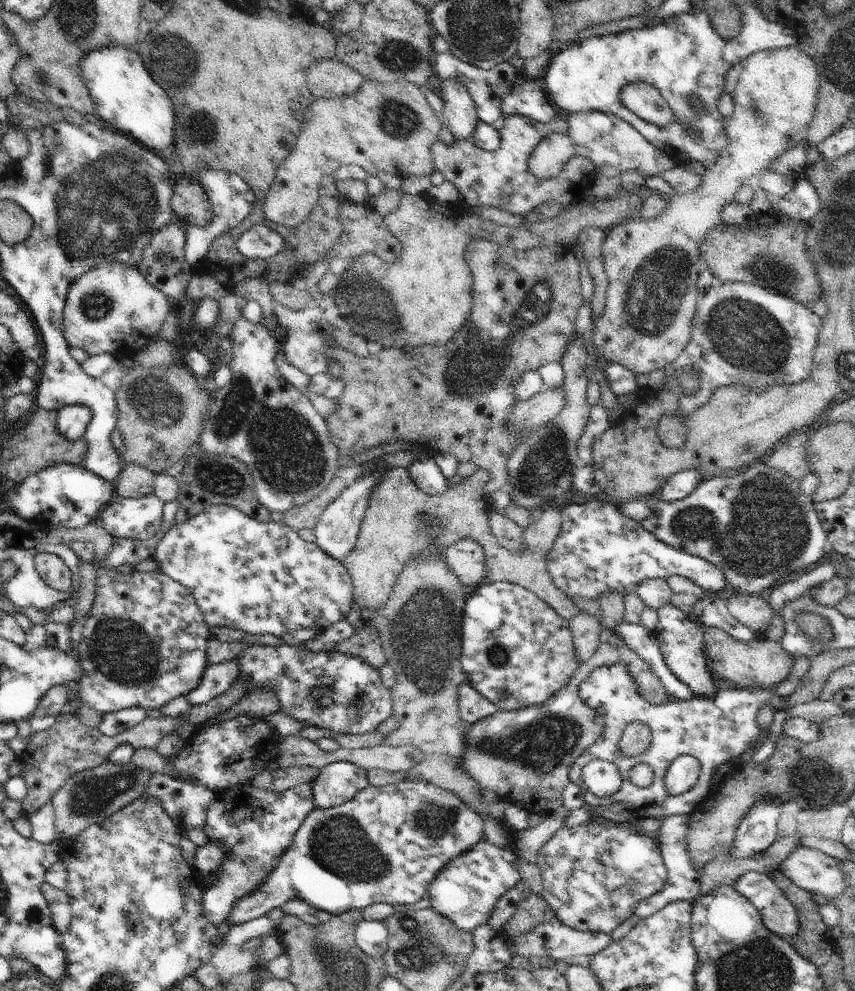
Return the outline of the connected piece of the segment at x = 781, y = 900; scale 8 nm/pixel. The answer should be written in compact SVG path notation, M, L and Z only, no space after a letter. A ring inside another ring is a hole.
M747 872L734 884L735 889L760 911L764 926L788 942L800 928L800 918L791 900L776 886L770 875Z

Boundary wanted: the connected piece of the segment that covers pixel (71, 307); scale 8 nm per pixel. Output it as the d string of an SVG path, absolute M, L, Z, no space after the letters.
M119 262L100 264L71 283L63 310L63 335L72 347L85 350L90 355L108 353L120 360L124 357L134 359L139 350L159 339L160 328L171 308L169 298L156 290L137 267Z

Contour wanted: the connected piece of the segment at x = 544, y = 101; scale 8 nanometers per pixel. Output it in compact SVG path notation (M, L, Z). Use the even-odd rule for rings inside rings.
M543 75L522 78L503 96L503 116L524 115L546 124L557 114L550 103Z

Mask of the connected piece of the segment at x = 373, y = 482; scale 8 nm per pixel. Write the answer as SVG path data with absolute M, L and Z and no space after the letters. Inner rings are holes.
M378 465L367 473L362 473L352 485L347 486L340 496L320 515L319 521L314 528L316 544L329 554L336 557L338 561L343 561L346 555L356 544L359 530L365 515L365 510L370 504L370 499L383 480L385 472L388 470L385 465Z

